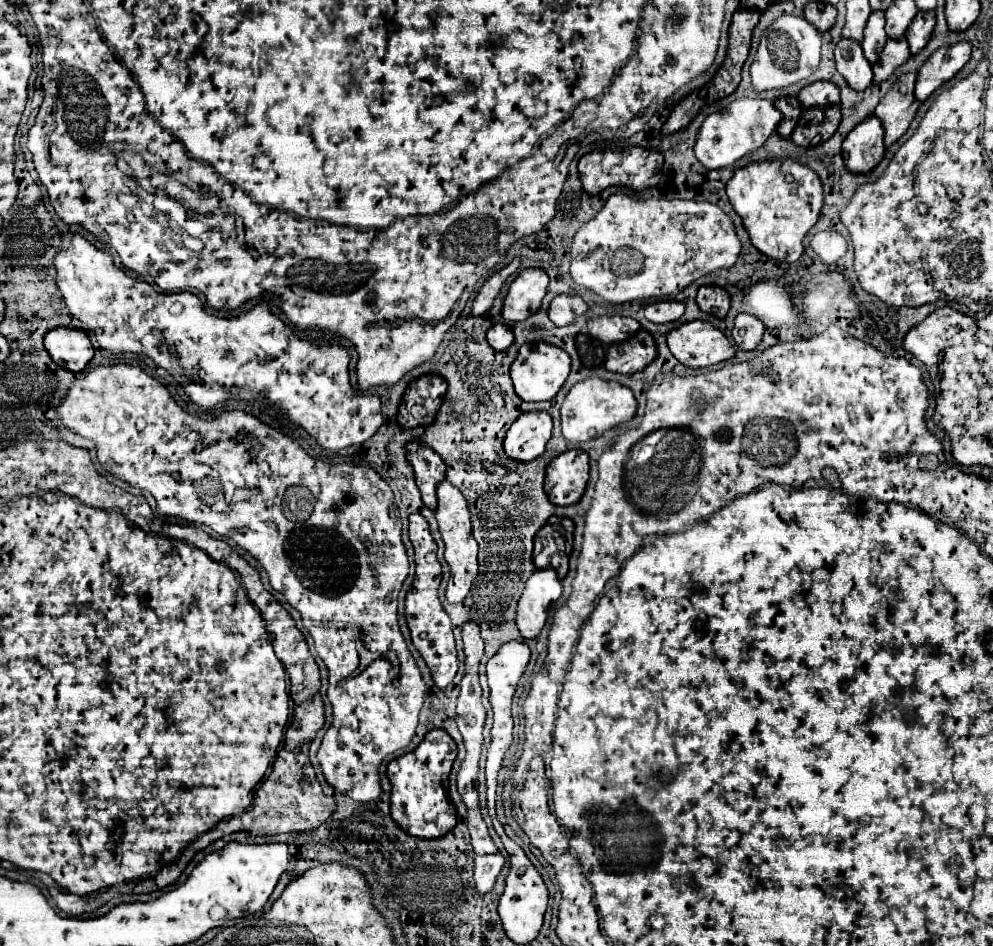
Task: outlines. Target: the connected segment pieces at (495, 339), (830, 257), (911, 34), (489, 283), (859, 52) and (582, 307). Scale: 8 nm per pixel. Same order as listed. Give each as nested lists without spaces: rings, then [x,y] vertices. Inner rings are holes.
[[[495,323],[487,331],[487,341],[495,351],[505,351],[513,343],[513,329],[507,323]]]
[[[821,231],[821,233],[815,233],[809,243],[811,243],[813,251],[821,257],[821,261],[825,265],[831,265],[831,263],[839,261],[845,255],[845,251],[847,251],[847,241],[837,231]]]
[[[917,13],[913,25],[909,25],[905,33],[905,39],[913,55],[917,55],[923,49],[923,45],[927,45],[933,27],[935,27],[935,13]]]
[[[515,259],[509,267],[505,267],[505,269],[501,269],[501,271],[495,271],[495,273],[485,281],[485,285],[481,287],[479,295],[477,295],[475,301],[473,301],[473,315],[483,315],[485,311],[491,309],[491,305],[493,305],[493,301],[495,301],[501,285],[503,285],[503,281],[505,281],[513,271],[517,271],[517,267],[519,267],[519,261]]]
[[[841,39],[837,43],[835,49],[835,61],[837,61],[837,71],[847,79],[847,83],[855,89],[855,91],[863,91],[871,85],[873,81],[873,71],[871,71],[871,63],[863,57],[863,49],[857,41],[851,39]],[[843,49],[851,49],[853,57],[851,59],[843,59],[841,51]]]
[[[557,295],[549,307],[549,319],[557,327],[565,327],[587,311],[589,311],[589,307],[579,295]]]

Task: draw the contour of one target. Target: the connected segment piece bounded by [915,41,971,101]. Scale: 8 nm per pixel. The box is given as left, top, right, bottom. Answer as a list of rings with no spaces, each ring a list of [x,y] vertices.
[[[961,41],[949,47],[939,47],[919,69],[915,97],[925,101],[937,87],[949,81],[971,57],[971,43]]]

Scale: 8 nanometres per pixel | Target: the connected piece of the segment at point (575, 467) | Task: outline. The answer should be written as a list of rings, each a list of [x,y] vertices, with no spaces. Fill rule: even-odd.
[[[571,449],[555,457],[545,469],[545,493],[555,505],[575,505],[589,479],[589,457],[581,449]]]

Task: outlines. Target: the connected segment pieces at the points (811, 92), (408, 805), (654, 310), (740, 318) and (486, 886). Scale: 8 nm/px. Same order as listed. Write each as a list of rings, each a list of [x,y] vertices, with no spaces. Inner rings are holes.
[[[815,81],[805,85],[797,97],[803,103],[803,107],[839,105],[839,87],[835,87],[835,83],[831,81]]]
[[[433,729],[415,751],[389,763],[387,777],[391,781],[391,817],[405,833],[421,839],[437,839],[455,827],[455,805],[447,795],[449,771],[455,761],[453,749],[457,755],[455,741],[443,729]]]
[[[659,301],[645,307],[645,317],[653,323],[669,323],[677,321],[685,313],[685,305],[677,301]]]
[[[737,315],[735,319],[735,327],[733,327],[733,341],[739,349],[751,351],[759,345],[759,341],[763,339],[765,333],[765,325],[763,321],[759,321],[753,315]]]
[[[495,853],[495,855],[477,855],[475,857],[475,867],[473,867],[473,879],[477,885],[479,893],[487,893],[493,889],[495,879],[499,875],[499,871],[503,869],[503,855]]]

